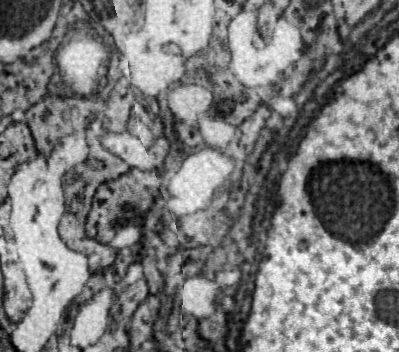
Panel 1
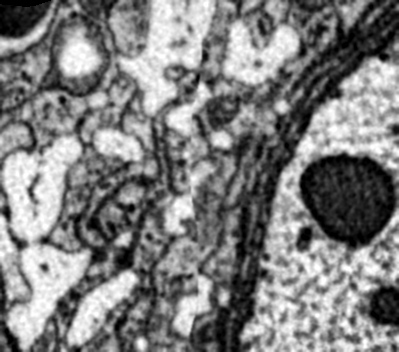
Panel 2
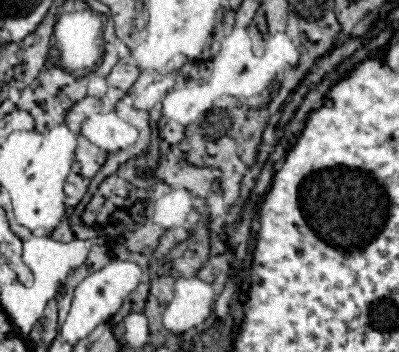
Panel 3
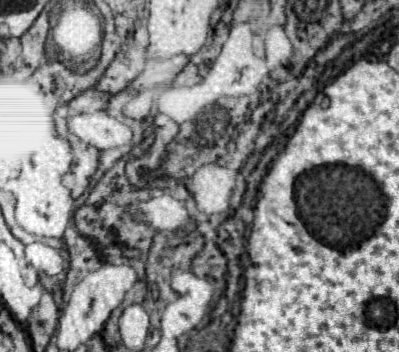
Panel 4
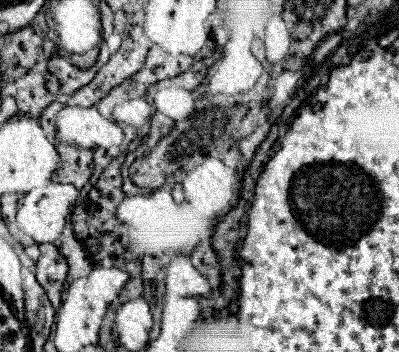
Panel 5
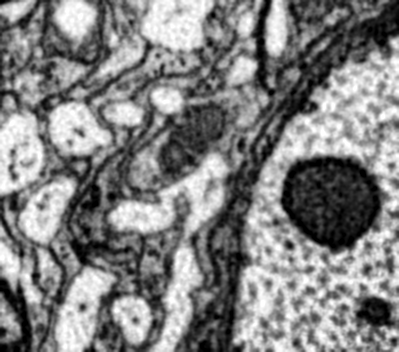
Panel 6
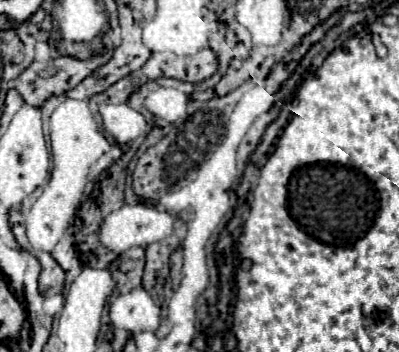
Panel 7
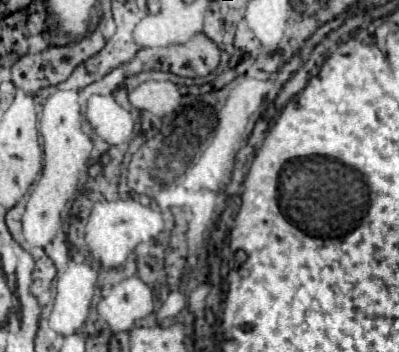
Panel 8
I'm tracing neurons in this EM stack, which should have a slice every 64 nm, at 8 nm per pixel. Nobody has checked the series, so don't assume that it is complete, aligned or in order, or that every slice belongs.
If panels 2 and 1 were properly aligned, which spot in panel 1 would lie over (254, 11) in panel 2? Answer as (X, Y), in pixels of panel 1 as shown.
(252, 11)

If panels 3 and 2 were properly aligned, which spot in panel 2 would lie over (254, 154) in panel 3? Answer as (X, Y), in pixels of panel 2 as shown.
(255, 143)

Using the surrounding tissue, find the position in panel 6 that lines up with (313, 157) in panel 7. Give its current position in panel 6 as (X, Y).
(307, 152)

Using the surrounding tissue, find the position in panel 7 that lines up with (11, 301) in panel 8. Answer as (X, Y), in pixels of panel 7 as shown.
(17, 306)

